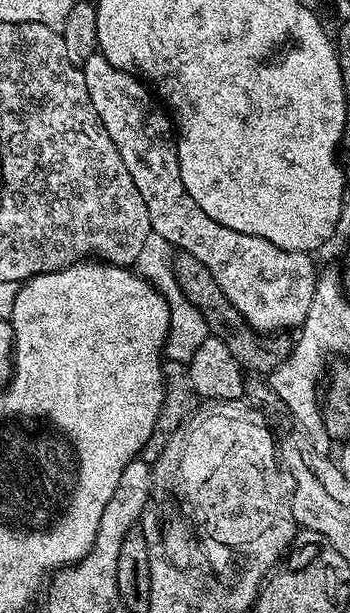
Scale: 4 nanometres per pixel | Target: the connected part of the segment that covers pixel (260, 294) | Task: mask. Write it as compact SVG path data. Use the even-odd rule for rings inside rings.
M93 52L82 62L82 69L94 112L98 112L138 192L142 192L142 200L146 200L152 233L165 238L177 251L202 260L202 264L210 268L210 276L214 276L226 300L238 308L249 326L261 332L303 326L306 312L310 312L310 300L314 300L318 274L318 266L308 259L311 257L305 252L283 250L270 244L270 240L246 236L218 224L218 220L210 220L210 216L194 204L182 184L174 126L158 105L153 91L137 75L114 68L99 52Z

